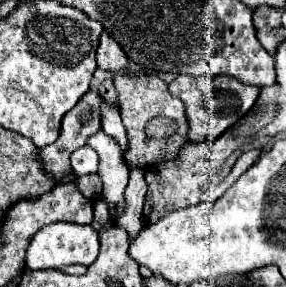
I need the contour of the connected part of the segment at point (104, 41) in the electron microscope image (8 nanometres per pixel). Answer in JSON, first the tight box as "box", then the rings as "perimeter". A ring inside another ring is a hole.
{"box":[96,32,128,72],"perimeter":[[[104,32],[100,36],[96,62],[98,62],[98,68],[108,70],[108,72],[120,72],[128,66],[128,58],[126,58],[124,50],[120,48],[120,44],[108,32]]]}

